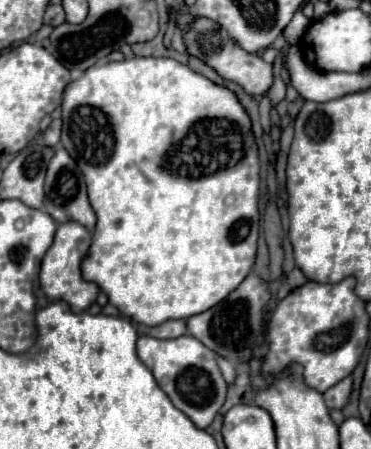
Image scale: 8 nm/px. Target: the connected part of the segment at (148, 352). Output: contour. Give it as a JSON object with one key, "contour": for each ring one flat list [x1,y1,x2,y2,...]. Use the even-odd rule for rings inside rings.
{"contour":[[144,331,138,333,136,351,142,363,154,373,156,383,170,397,174,407,180,409,198,429,206,429,214,421,220,407,224,405,226,389,228,389,218,369,216,353,190,335,162,341,146,335]]}

